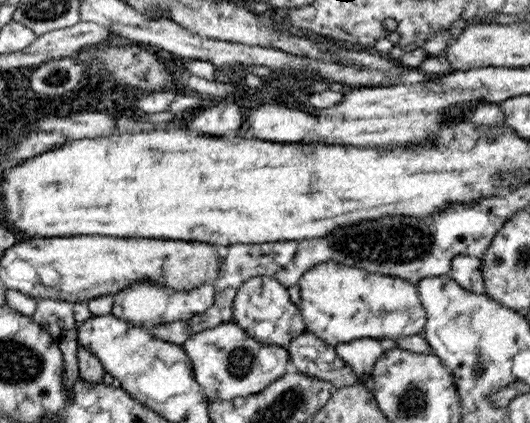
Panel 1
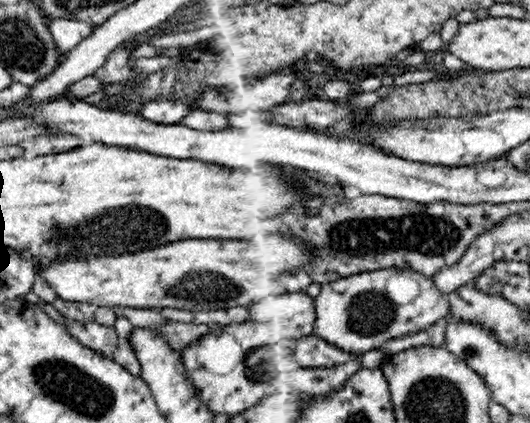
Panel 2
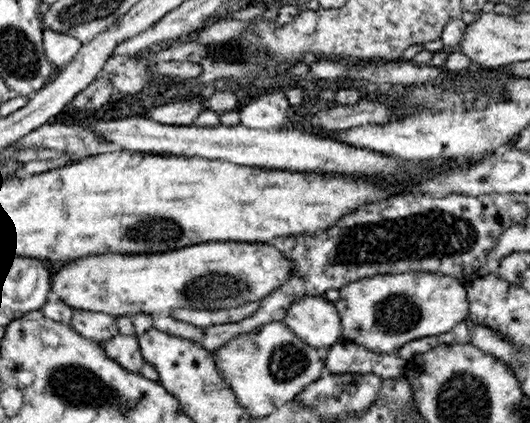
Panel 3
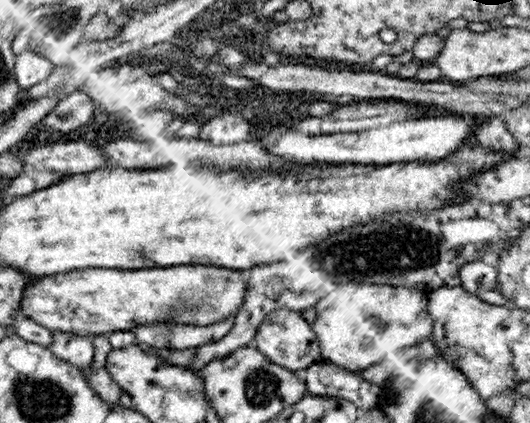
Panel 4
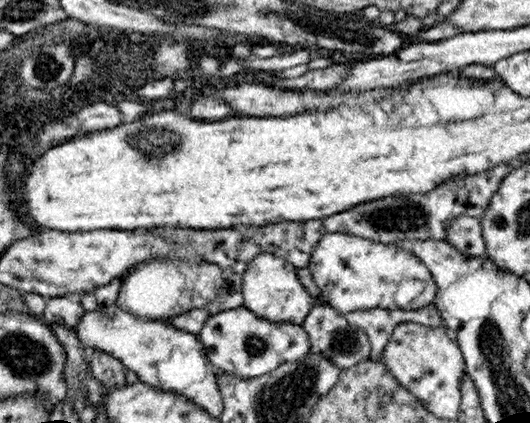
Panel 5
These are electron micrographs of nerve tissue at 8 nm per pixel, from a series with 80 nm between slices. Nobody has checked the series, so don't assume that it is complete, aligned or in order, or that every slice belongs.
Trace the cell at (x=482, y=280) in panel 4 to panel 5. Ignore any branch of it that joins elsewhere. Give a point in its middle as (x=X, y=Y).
(x=464, y=233)

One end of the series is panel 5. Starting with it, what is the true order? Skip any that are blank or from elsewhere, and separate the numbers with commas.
5, 1, 4, 3, 2

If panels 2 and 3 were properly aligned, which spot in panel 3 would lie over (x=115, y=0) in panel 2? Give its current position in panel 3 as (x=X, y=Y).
(x=111, y=7)

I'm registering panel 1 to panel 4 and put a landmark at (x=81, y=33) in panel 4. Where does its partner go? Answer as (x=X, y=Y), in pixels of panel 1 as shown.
(x=85, y=11)

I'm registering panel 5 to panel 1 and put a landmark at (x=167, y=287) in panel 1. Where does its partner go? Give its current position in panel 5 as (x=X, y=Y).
(x=175, y=274)

